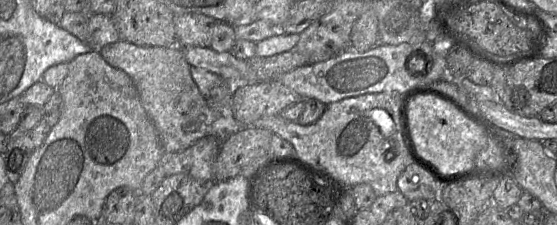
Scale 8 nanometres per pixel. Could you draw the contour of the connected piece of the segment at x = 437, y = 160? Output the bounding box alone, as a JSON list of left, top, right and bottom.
[408,95,493,175]

